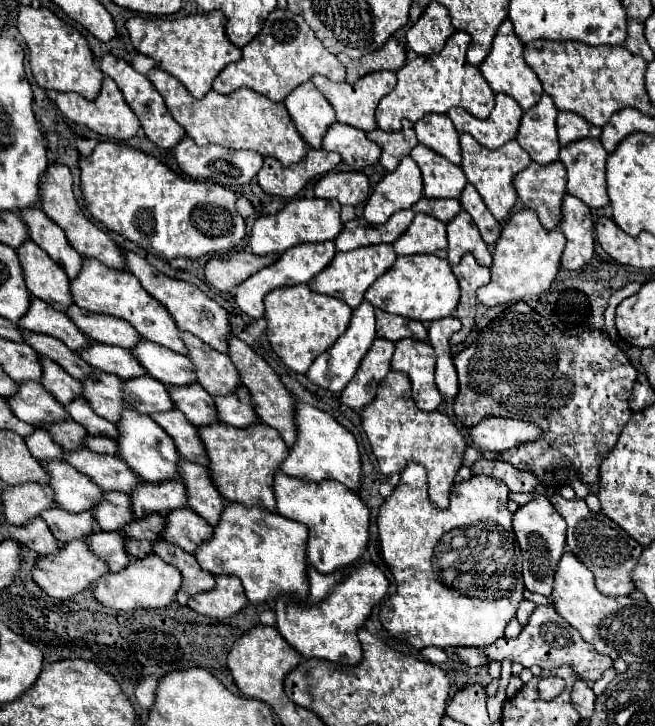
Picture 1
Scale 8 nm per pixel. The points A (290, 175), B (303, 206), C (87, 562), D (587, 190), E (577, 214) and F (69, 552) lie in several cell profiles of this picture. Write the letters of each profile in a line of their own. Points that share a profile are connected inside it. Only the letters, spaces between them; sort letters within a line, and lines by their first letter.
A
B
C F
D
E

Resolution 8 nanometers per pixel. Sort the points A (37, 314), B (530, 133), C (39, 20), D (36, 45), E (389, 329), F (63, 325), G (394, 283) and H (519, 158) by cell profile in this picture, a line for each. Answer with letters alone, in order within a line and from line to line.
A F
B
C D
E
G
H

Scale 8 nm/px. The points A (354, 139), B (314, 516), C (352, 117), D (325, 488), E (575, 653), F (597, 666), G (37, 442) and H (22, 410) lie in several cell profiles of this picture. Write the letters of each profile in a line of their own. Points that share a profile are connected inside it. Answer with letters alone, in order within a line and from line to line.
A
B D
C
E F
G
H

